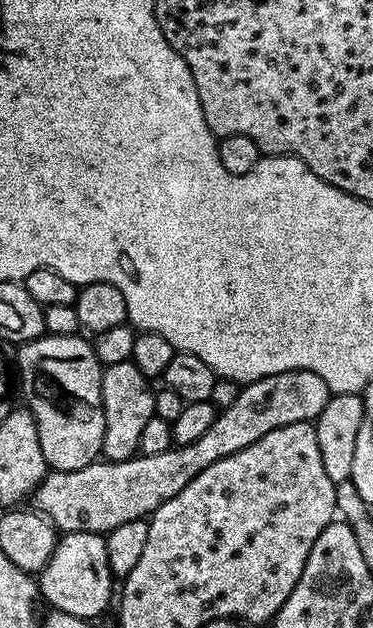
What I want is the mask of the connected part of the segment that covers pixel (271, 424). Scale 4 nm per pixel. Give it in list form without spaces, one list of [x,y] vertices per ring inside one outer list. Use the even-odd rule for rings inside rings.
[[[311,371],[276,373],[245,384],[240,397],[236,397],[232,405],[221,408],[215,414],[212,425],[208,425],[208,433],[192,441],[192,445],[175,445],[164,453],[151,455],[138,453],[133,459],[99,461],[84,465],[84,469],[47,470],[42,484],[32,496],[33,510],[45,515],[59,532],[106,535],[128,521],[153,515],[164,501],[172,501],[172,497],[176,497],[176,493],[180,493],[192,477],[200,477],[208,465],[216,465],[216,461],[232,457],[232,453],[240,453],[240,449],[248,449],[248,445],[260,441],[264,433],[272,433],[272,429],[280,429],[284,425],[317,419],[330,397],[324,377],[316,377],[316,373]]]

